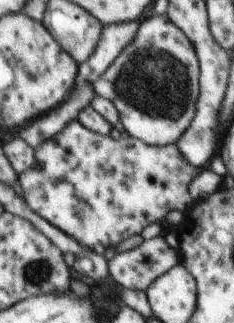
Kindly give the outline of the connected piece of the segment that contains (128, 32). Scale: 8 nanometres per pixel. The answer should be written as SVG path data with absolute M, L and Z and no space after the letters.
M139 20L103 25L94 52L84 62L79 63L78 81L93 83L98 80L118 58L122 49L134 40L139 26Z

